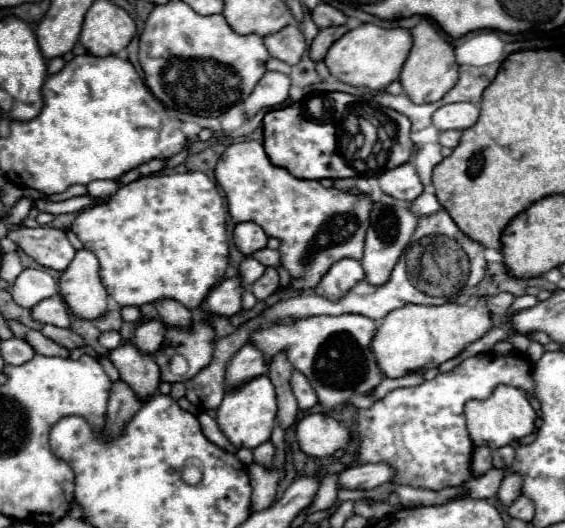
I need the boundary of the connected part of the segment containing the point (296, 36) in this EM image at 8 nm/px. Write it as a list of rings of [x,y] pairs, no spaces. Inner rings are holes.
[[[285,26],[275,34],[269,34],[263,38],[269,54],[277,60],[283,60],[287,64],[297,64],[307,50],[305,38],[297,26]]]

